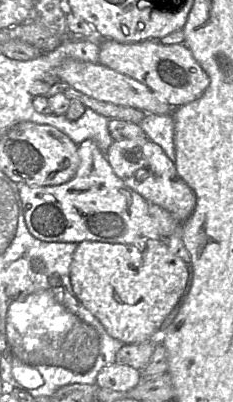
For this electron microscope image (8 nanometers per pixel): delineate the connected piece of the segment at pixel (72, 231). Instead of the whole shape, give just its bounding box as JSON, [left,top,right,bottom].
[19,139,162,244]

